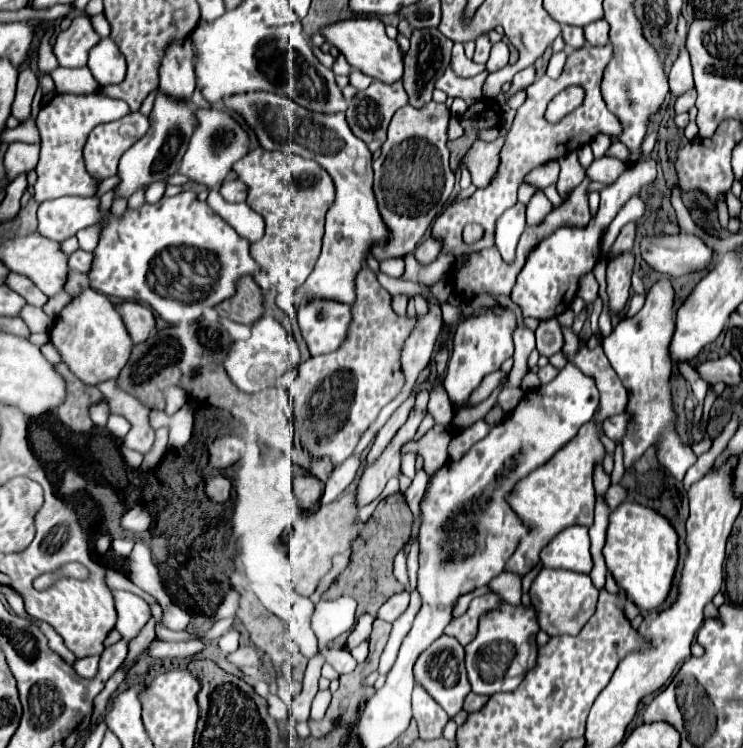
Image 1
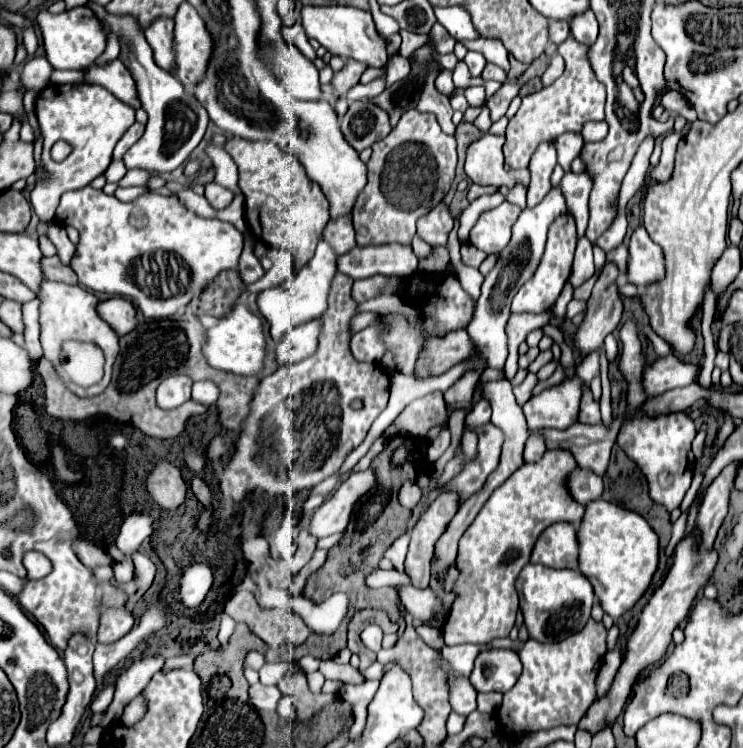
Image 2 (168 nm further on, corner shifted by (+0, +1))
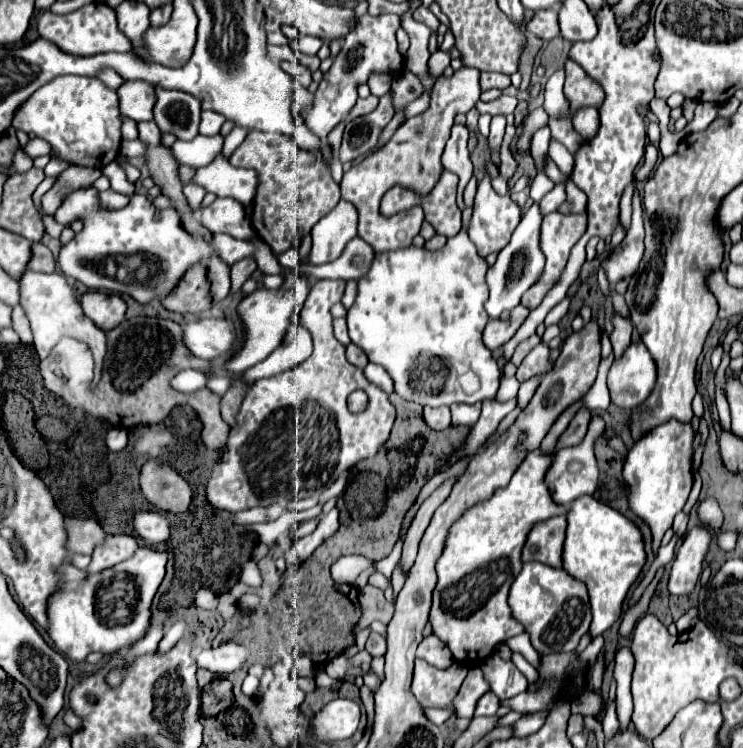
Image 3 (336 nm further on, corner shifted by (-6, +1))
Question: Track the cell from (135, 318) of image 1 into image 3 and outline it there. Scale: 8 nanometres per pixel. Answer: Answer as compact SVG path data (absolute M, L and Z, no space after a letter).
M86 292L80 296L84 314L102 330L114 330L126 316L126 302L118 294Z

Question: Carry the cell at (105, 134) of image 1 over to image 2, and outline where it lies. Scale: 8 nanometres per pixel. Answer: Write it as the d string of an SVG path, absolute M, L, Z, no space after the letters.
M134 122L134 124L124 132L124 136L118 140L118 144L116 144L116 148L114 148L114 160L122 160L122 156L128 152L128 148L134 146L134 144L140 140L142 128L144 128L142 124Z

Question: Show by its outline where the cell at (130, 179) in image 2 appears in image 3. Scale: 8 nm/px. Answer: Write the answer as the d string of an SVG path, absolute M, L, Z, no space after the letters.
M112 162L104 168L104 176L108 176L112 190L116 190L120 194L128 194L128 196L134 194L134 184L126 178L126 172L116 162Z

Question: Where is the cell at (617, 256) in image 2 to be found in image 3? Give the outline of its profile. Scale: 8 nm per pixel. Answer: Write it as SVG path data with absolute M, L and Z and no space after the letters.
M629 184L625 190L624 194L622 195L621 201L620 201L620 222L624 227L624 230L628 232L630 230L630 224L631 224L631 215L632 215L632 197L634 193L634 185Z

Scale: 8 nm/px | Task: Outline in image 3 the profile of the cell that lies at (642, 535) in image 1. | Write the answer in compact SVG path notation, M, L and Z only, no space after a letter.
M580 496L580 500L570 504L564 542L564 568L568 574L580 578L588 586L592 604L592 638L608 630L622 616L624 598L642 574L644 564L644 536L632 520L608 504L598 502L594 496Z

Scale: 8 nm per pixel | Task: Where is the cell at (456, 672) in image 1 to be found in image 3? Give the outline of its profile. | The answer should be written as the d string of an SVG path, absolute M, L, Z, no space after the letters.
M486 692L486 694L478 700L474 716L494 716L496 710L498 710L498 706L500 706L498 702L500 702L500 700L498 700L492 692Z

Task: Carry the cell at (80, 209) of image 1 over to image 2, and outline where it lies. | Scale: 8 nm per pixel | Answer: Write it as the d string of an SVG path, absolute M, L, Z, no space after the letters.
M90 186L70 190L60 198L56 222L62 226L74 226L80 234L76 252L70 260L70 268L76 272L78 284L94 292L130 298L138 304L146 318L168 318L176 312L182 312L188 302L214 280L214 276L218 276L222 270L236 268L242 254L242 234L230 222L200 218L186 210L176 196L160 196L152 190L144 192L138 196L138 200L132 202L120 202L118 198Z

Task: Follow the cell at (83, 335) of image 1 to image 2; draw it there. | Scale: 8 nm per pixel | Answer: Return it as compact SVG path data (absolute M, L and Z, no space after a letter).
M42 280L42 288L40 292L36 294L36 298L40 300L40 344L42 344L42 350L44 350L44 358L54 362L58 360L58 354L60 354L60 346L62 342L66 340L82 340L82 342L92 342L96 344L102 352L104 352L104 358L106 358L106 364L104 364L104 378L90 386L90 388L82 388L82 386L74 386L70 388L76 396L96 396L100 392L104 392L104 388L108 386L110 382L110 374L112 374L112 364L118 356L118 336L116 332L104 324L100 320L100 316L96 314L96 296L92 292L86 292L82 286L70 286L70 284L64 284L64 282L52 282L52 280Z

